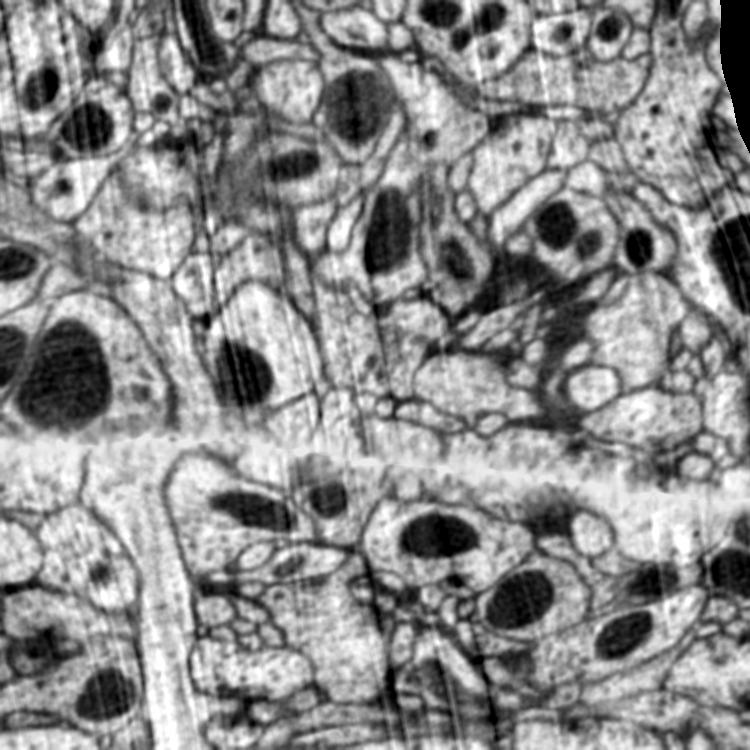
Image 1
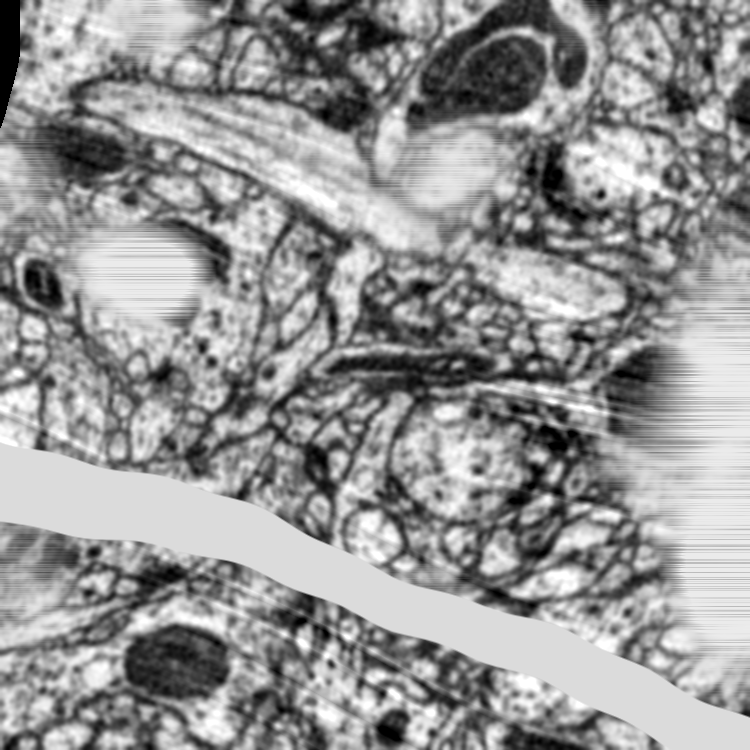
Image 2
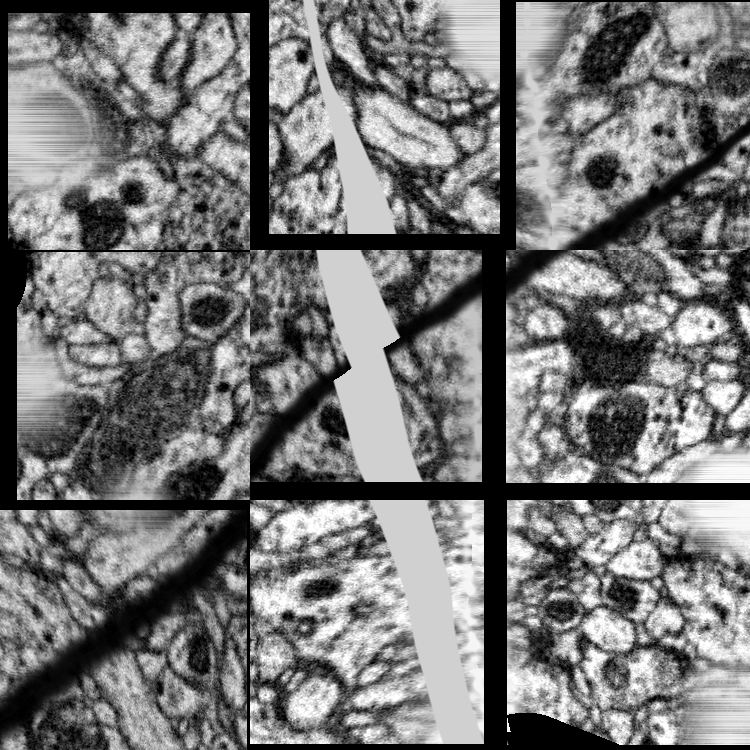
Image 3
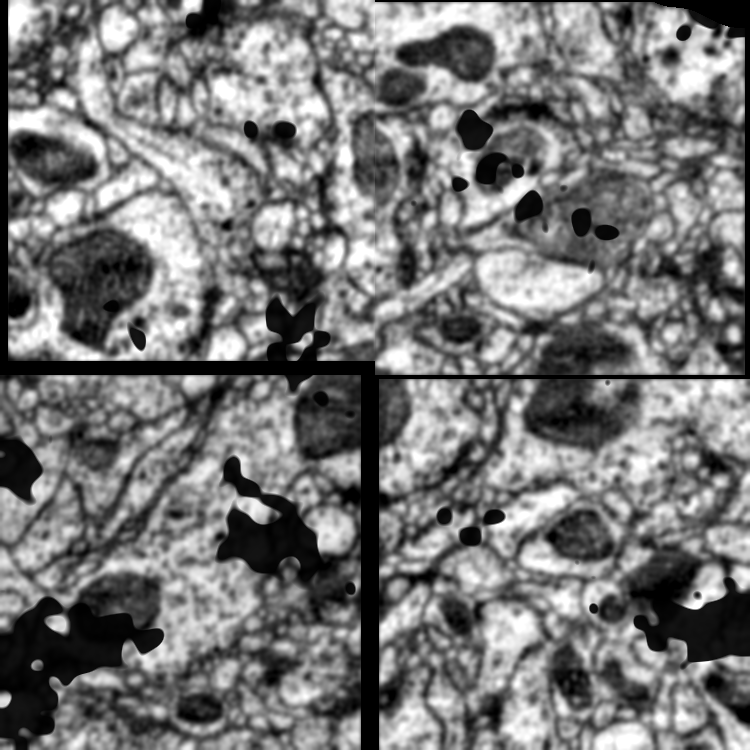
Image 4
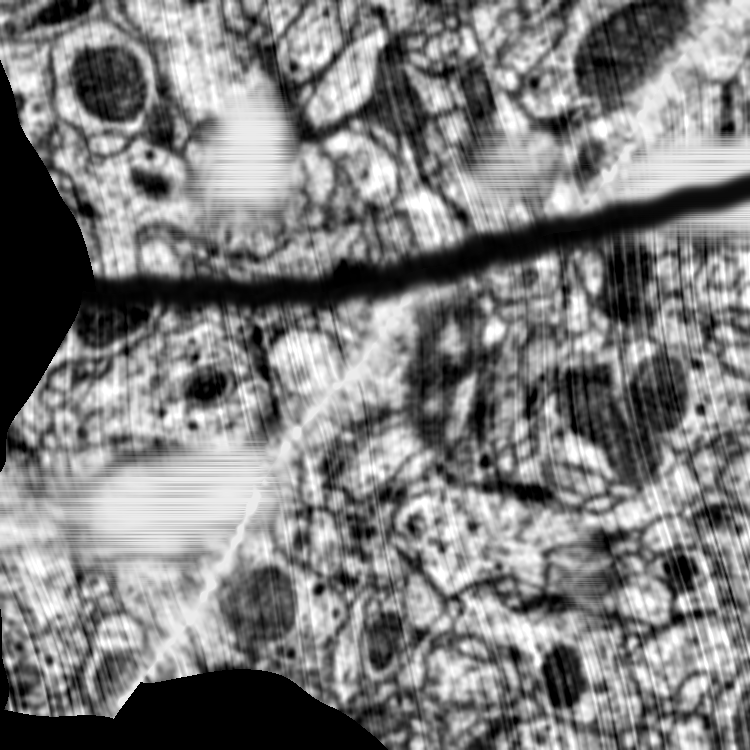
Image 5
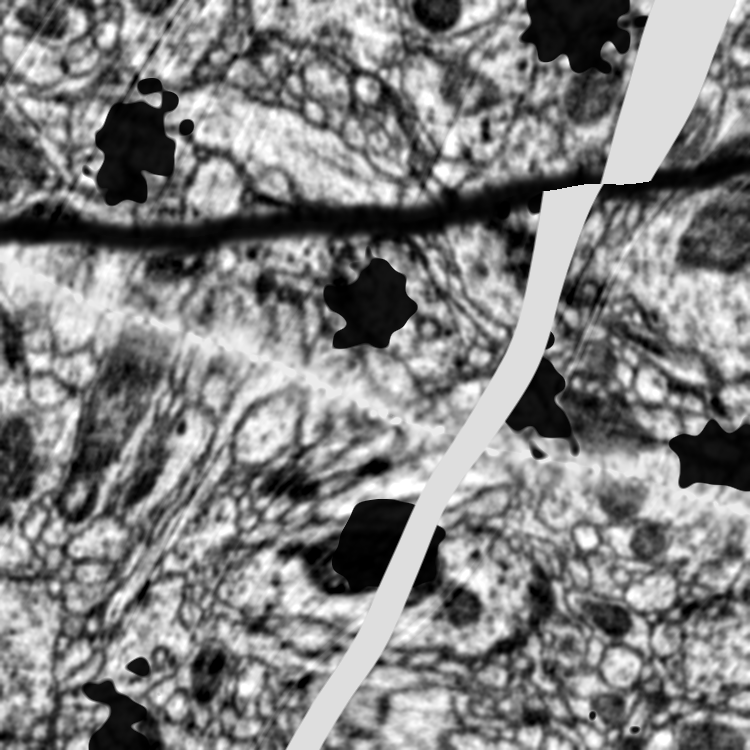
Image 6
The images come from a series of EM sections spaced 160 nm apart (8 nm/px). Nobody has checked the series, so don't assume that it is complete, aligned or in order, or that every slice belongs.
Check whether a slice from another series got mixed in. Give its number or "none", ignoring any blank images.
1

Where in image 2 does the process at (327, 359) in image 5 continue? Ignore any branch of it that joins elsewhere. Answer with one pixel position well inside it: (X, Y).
(375, 536)

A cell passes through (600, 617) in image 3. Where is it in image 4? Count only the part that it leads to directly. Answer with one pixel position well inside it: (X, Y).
(626, 747)

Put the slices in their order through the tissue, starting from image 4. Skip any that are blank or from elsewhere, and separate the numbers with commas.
4, 2, 6, 3, 5

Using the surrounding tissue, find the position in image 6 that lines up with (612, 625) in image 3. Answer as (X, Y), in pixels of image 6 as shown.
(617, 658)

